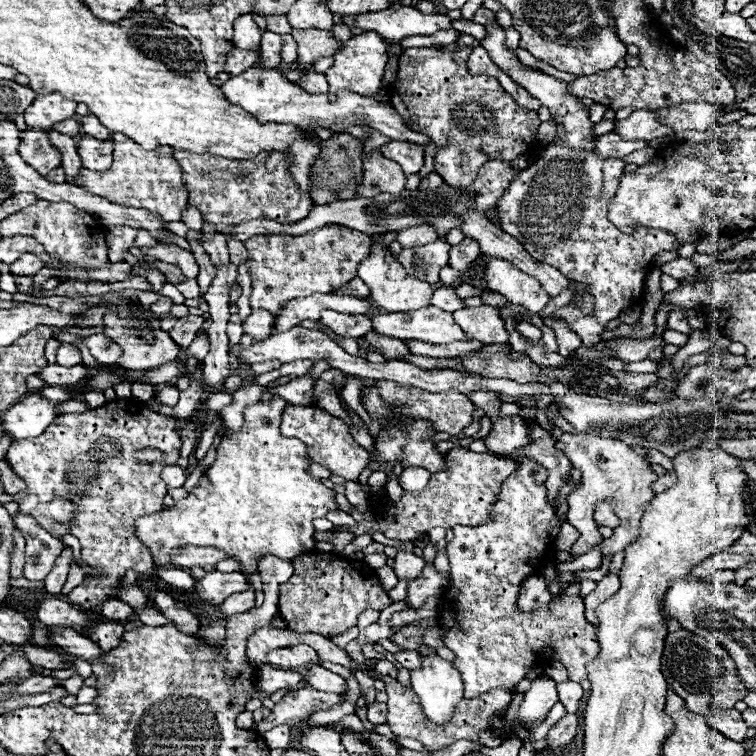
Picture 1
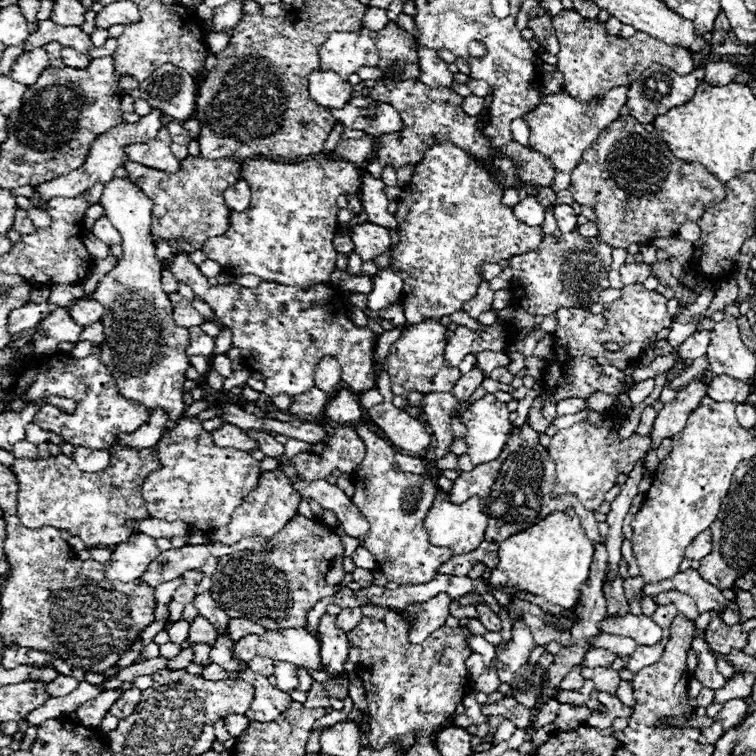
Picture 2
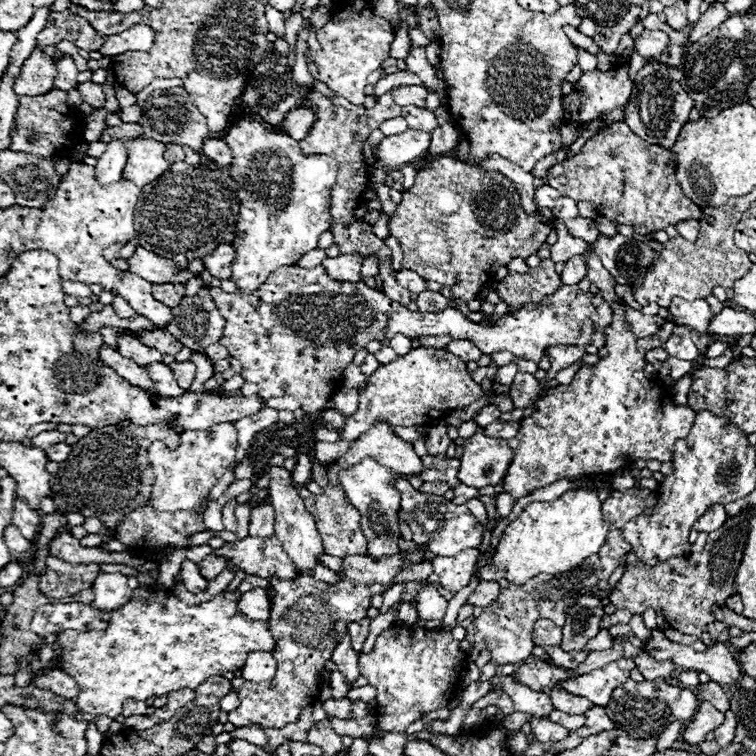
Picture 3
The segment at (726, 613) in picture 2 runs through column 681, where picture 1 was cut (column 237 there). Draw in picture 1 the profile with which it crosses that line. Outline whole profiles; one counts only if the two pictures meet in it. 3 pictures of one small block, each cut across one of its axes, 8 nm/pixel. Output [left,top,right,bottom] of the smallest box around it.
[194,572,248,602]

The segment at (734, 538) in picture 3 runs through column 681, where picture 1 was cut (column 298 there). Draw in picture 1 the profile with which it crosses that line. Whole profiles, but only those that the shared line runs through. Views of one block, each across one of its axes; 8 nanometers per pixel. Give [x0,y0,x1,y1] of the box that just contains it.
[278,550,392,638]

